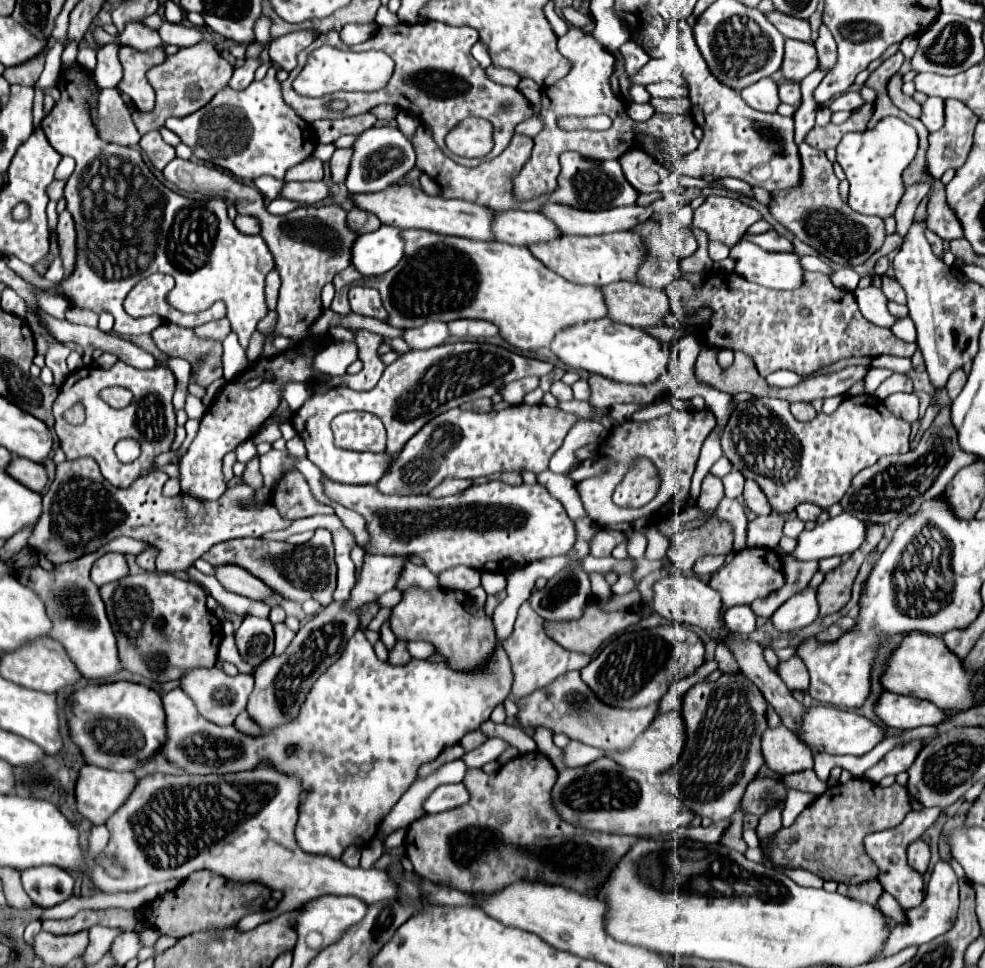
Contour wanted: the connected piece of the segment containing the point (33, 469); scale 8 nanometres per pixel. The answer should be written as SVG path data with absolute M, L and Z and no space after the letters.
M14 458L14 464L10 464L10 468L6 468L6 472L14 480L18 480L20 484L24 484L26 488L30 488L34 492L42 492L44 486L48 484L46 468L38 462L26 460L26 458Z

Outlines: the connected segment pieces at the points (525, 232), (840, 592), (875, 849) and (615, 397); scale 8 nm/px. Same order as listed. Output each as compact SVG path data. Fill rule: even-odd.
M498 212L498 242L532 246L554 242L562 236L560 228L542 212Z
M868 522L868 524L870 524L870 532L868 532L864 544L846 562L842 562L838 568L828 572L824 576L824 582L818 586L816 598L818 598L818 606L820 606L820 614L818 614L820 618L838 612L850 600L852 584L854 584L854 578L858 574L860 564L876 548L876 544L882 540L884 526L872 524L872 522Z
M922 808L920 812L910 812L902 824L898 824L896 828L888 828L888 830L882 830L882 832L872 832L864 838L864 850L866 854L878 864L878 880L882 882L884 890L890 892L898 904L902 906L902 910L908 910L908 908L914 908L918 904L922 904L922 898L924 898L924 878L920 872L916 872L914 868L908 866L906 862L906 846L910 842L914 842L916 838L920 838L924 834L924 830L936 822L940 814L940 808Z
M590 376L590 404L594 408L612 408L614 404L624 402L644 402L650 404L658 398L666 398L668 392L662 392L662 380L658 384L648 386L630 386L630 384L612 384L612 380L606 380L604 376Z

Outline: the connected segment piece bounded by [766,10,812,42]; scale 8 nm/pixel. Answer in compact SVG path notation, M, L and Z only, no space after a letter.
M778 10L766 14L766 18L778 28L778 32L784 38L794 38L794 40L802 40L802 42L812 42L810 38L810 22L802 20L802 18L794 18L794 16L786 16Z

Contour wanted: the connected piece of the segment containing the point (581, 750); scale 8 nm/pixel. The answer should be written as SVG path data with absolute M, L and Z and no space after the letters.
M570 742L570 744L564 748L564 752L566 752L566 764L568 764L570 768L588 766L588 764L592 764L594 760L598 760L598 758L604 756L602 750L596 750L596 748L578 744L578 742Z

